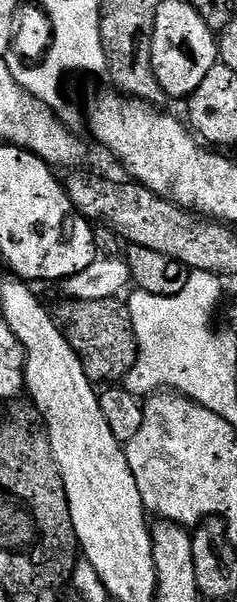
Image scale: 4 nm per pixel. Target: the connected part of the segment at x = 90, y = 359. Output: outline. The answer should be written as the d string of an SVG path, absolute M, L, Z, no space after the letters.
M119 298L102 301L72 301L67 304L68 312L62 330L68 336L74 353L82 361L82 369L93 385L119 384L134 369L136 355L140 351L127 306Z

